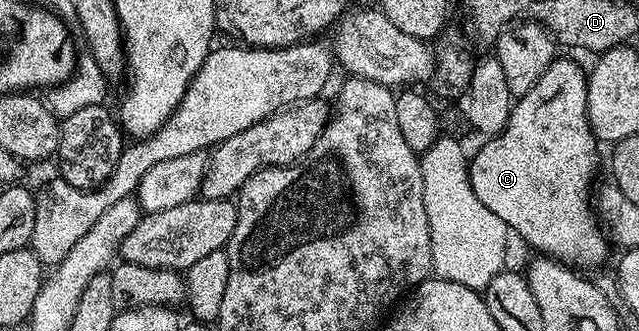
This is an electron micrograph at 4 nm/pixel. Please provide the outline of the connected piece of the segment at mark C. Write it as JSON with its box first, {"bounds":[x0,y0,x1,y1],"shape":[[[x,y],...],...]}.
{"bounds":[469,57,611,268],"shape":[[[554,57],[553,63],[543,72],[543,76],[539,76],[539,80],[535,80],[535,84],[527,93],[520,95],[513,103],[513,109],[509,111],[509,122],[501,130],[500,134],[492,135],[477,150],[477,155],[469,158],[469,183],[475,192],[475,196],[483,204],[487,204],[487,208],[491,208],[491,212],[495,212],[495,216],[499,216],[499,220],[503,220],[510,228],[514,235],[517,234],[529,246],[537,249],[538,255],[546,258],[555,258],[558,262],[565,263],[570,268],[582,268],[581,266],[601,266],[605,262],[605,257],[611,251],[611,243],[595,213],[594,207],[591,205],[591,190],[589,194],[589,184],[593,180],[593,173],[597,170],[597,158],[593,153],[599,147],[598,139],[593,136],[593,129],[589,127],[589,117],[587,116],[587,74],[583,69],[580,70],[575,63],[569,58]]]}

